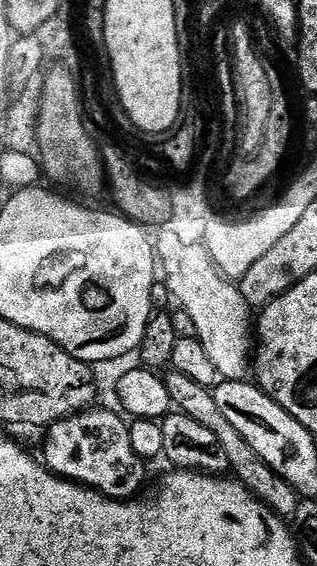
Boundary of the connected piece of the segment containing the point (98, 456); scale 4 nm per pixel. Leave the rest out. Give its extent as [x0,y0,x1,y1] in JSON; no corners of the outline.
[42,407,145,498]

